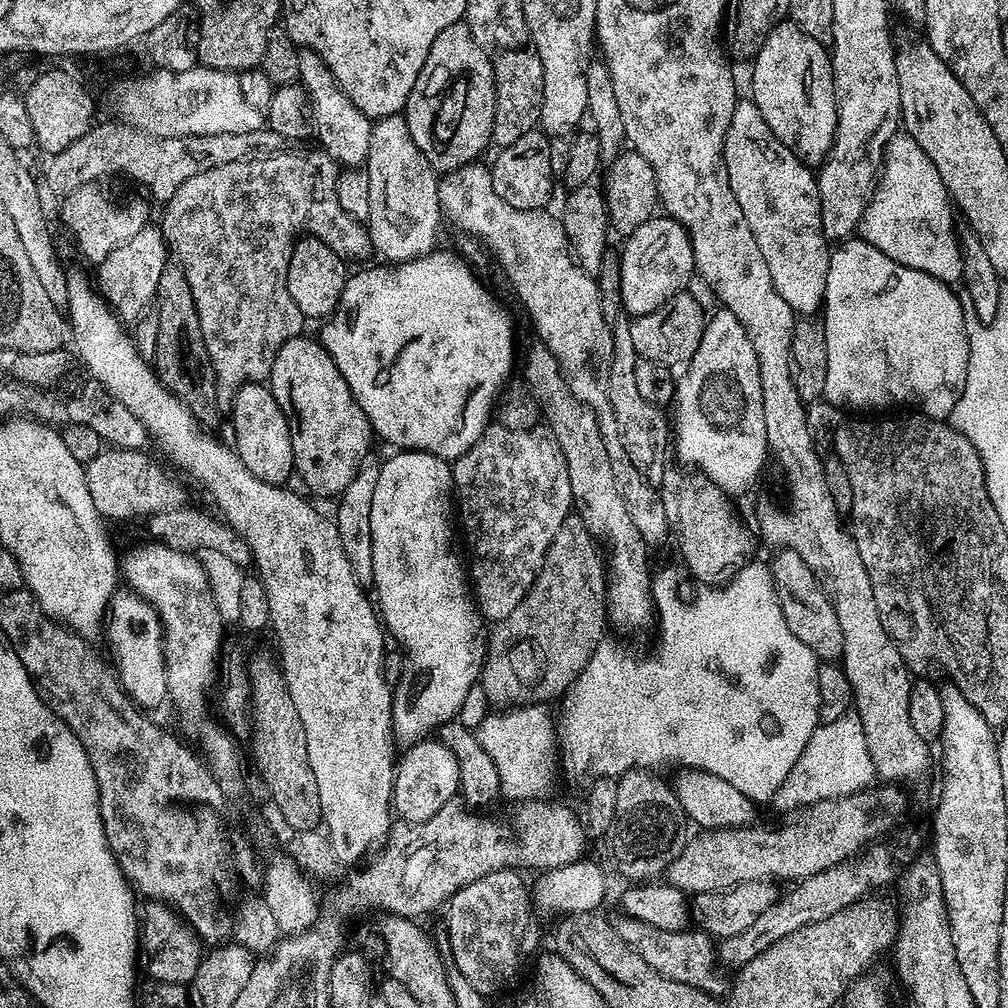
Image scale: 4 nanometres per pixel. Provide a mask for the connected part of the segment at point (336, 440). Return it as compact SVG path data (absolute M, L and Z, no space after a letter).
M307 335L295 336L274 358L274 366L270 377L270 387L282 414L286 414L286 422L290 426L290 438L292 439L292 467L295 475L312 492L320 496L339 497L365 460L369 459L368 447L374 441L372 425L369 424L367 416L358 406L356 396L346 386L346 378L334 366L334 358L320 343L319 339L307 340Z

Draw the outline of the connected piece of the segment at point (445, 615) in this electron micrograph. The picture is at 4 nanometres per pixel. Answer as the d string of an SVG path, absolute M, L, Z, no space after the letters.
M400 450L392 455L396 456L390 457L388 461L385 459L383 463L381 463L380 473L378 474L378 486L374 486L374 502L373 505L370 506L370 534L372 535L374 544L374 566L372 567L372 584L374 585L374 589L376 588L377 597L375 596L375 599L378 601L378 612L379 615L382 617L383 627L387 629L387 631L390 633L391 639L393 636L393 638L396 639L402 647L404 647L404 673L401 674L400 681L398 681L397 684L394 684L394 691L392 694L392 734L393 737L395 737L395 739L399 741L399 743L401 740L401 745L407 746L409 744L417 744L419 740L431 737L433 733L435 733L437 729L439 729L441 726L451 724L457 719L457 717L459 717L456 715L458 715L459 712L463 710L464 703L467 702L468 695L470 695L472 692L472 687L474 689L477 687L480 678L480 673L484 667L484 662L486 659L486 628L484 632L484 627L486 627L486 621L484 617L480 615L480 609L476 606L474 593L470 587L470 576L469 573L466 571L465 561L462 559L462 556L462 561L460 561L460 556L458 553L456 553L455 546L452 545L452 524L454 528L454 489L452 487L452 464L449 463L449 461L443 460L442 458L438 458L434 454L430 454L429 452Z

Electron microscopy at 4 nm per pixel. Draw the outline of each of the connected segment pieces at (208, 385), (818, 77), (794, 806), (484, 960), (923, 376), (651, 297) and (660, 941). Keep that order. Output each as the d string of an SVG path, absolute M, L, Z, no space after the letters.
M169 262L165 266L157 295L158 299L154 304L154 313L158 318L154 370L164 387L183 400L193 416L203 417L203 412L216 404L216 371L202 338L198 306L194 306L194 294L190 290L183 264Z
M781 22L764 39L754 63L750 99L758 106L766 126L801 162L809 166L823 164L832 151L838 126L829 49L807 36L797 24Z
M855 714L838 718L838 722L820 724L816 733L806 742L806 750L798 758L798 762L790 770L786 782L776 791L774 804L783 810L799 810L805 804L814 804L819 800L841 800L844 796L852 796L863 792L876 776L876 767L872 765L870 750L866 750L866 734L862 734L862 722Z
M516 868L485 874L458 889L446 904L448 942L455 971L486 998L510 983L537 950L540 934L528 905L528 888Z
M852 238L843 243L838 252L833 251L828 263L826 294L822 309L822 323L826 334L826 386L824 396L832 404L849 404L852 408L888 408L891 404L913 404L913 409L919 410L923 415L934 420L947 421L951 417L954 406L966 386L968 374L968 335L964 325L964 311L960 305L960 296L952 293L949 285L941 280L919 272L908 266L894 262L882 250L870 246L862 239Z
M667 214L653 216L638 230L627 233L626 239L624 252L619 253L622 274L620 302L623 311L635 318L660 308L678 290L683 289L687 285L684 283L694 276L696 263L688 231Z
M620 918L620 921L617 919L614 927L616 933L622 938L622 942L629 944L644 959L646 966L658 970L658 974L662 974L662 978L670 978L674 982L701 988L709 994L719 993L720 976L712 969L714 944L703 931L671 932L631 918Z

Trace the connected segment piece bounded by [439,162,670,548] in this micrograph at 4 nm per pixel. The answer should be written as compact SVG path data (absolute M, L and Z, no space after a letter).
M473 162L455 176L440 180L439 202L443 215L460 230L482 240L498 256L515 294L528 312L541 343L554 354L570 392L595 416L609 456L613 479L634 526L650 548L669 539L665 504L659 491L642 478L622 446L618 422L610 405L610 362L613 338L602 316L597 281L577 266L563 223L547 211L517 210L502 202L494 191L491 171Z

